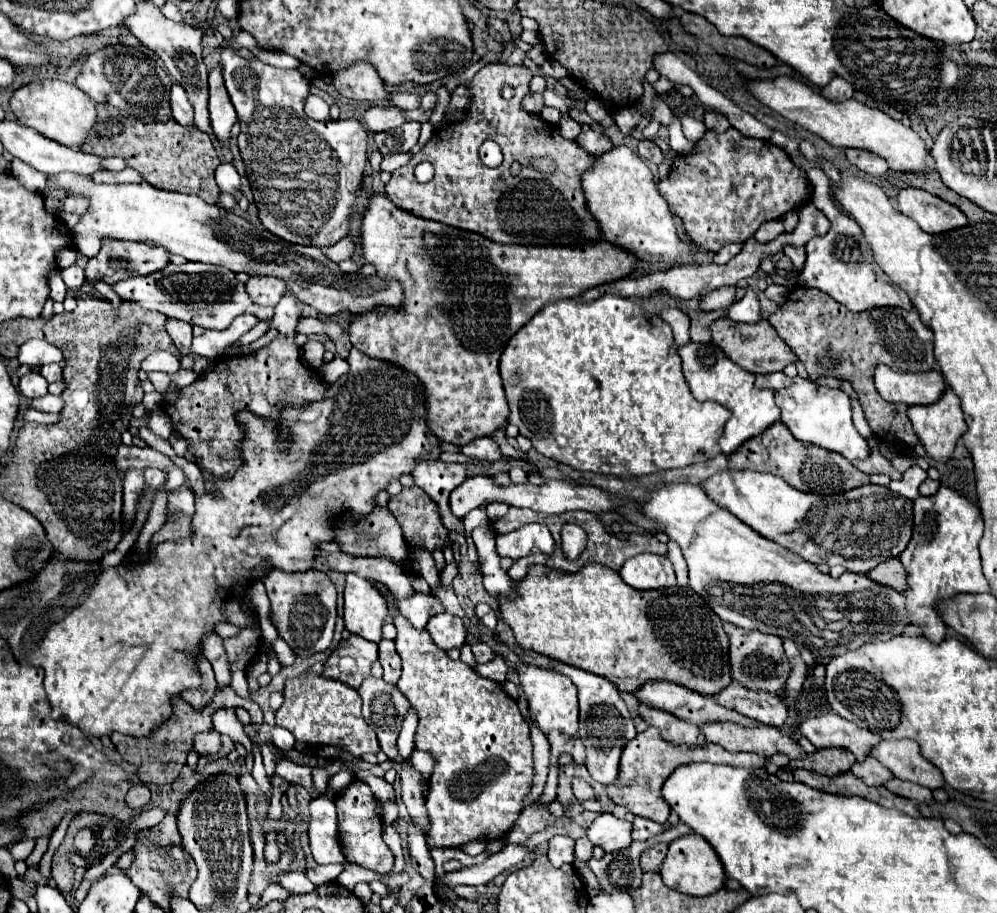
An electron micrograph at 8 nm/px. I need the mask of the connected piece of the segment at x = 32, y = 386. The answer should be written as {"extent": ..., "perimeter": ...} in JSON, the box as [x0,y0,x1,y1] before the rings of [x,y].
{"extent":[19,372,47,398],"perimeter":[[[27,372],[19,380],[19,390],[27,398],[37,398],[47,394],[47,380],[39,372]]]}

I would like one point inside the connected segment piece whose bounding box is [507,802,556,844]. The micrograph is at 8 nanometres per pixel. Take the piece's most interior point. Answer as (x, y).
(532, 819)

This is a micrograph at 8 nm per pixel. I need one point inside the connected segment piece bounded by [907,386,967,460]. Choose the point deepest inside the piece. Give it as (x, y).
(938, 425)

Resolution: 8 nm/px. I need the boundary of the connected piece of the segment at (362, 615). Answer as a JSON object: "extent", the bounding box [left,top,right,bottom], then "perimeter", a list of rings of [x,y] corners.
{"extent":[345,574,387,642],"perimeter":[[[347,574],[347,582],[345,582],[345,628],[351,634],[357,634],[365,640],[371,642],[381,642],[381,626],[385,622],[387,616],[387,602],[383,600],[383,596],[379,594],[379,590],[369,582],[363,580],[355,574]]]}

